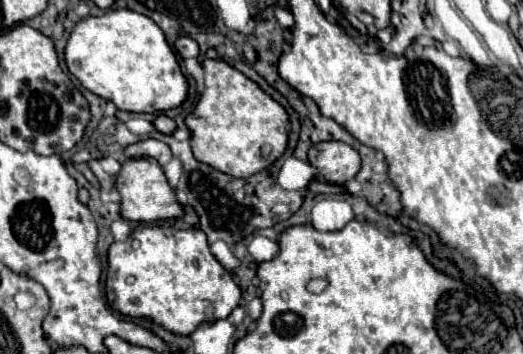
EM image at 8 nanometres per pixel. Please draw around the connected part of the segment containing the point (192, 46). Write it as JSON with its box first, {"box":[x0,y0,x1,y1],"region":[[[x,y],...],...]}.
{"box":[174,37,198,59],"region":[[[178,37],[176,43],[174,43],[176,51],[182,55],[182,59],[188,59],[188,57],[198,57],[198,43],[190,37]]]}

